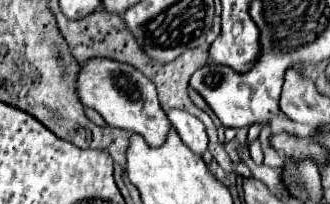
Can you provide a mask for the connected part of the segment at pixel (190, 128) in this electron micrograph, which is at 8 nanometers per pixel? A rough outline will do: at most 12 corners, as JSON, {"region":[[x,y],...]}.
{"region":[[183,110],[167,116],[181,140],[203,156],[207,132],[203,122]]}

